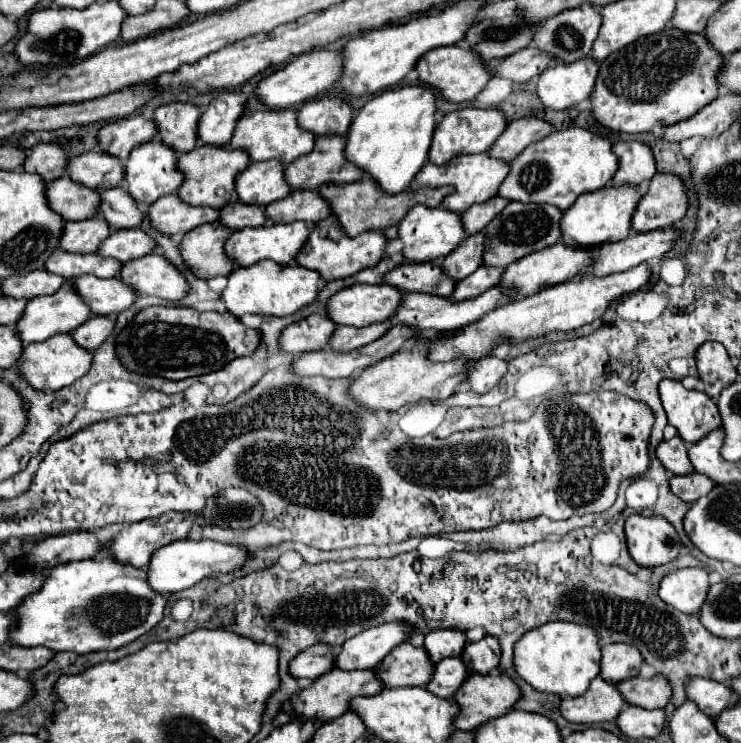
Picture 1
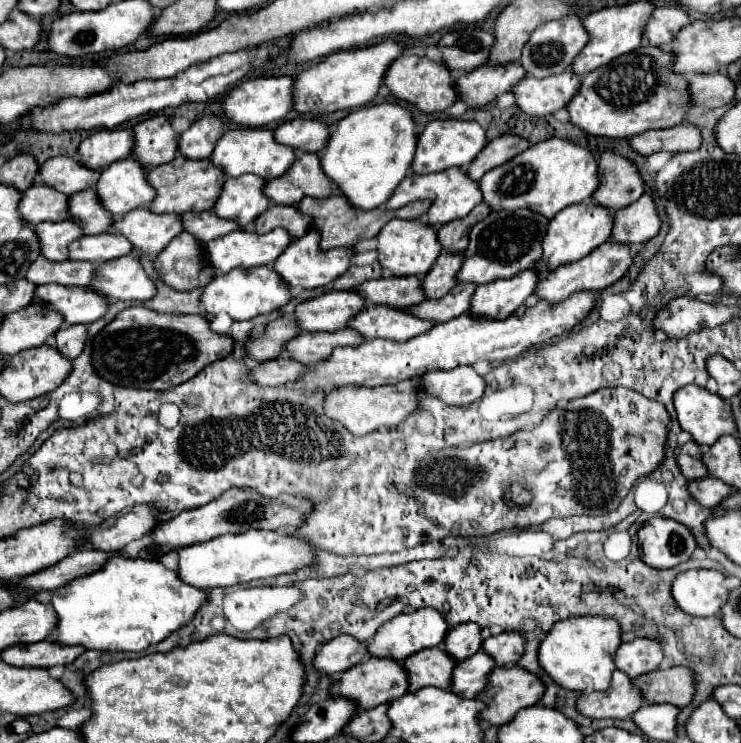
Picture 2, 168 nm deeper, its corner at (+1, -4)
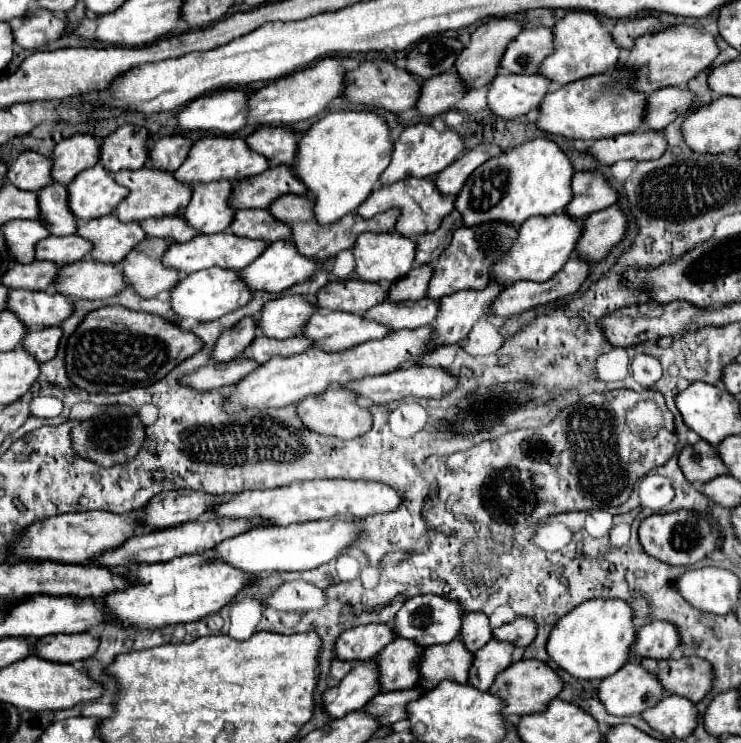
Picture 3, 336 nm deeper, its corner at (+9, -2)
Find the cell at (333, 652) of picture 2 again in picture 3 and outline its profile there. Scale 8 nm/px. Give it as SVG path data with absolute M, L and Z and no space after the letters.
M370 623L370 625L358 625L350 631L344 631L338 637L338 659L344 661L364 661L374 659L386 643L394 641L394 629L386 623Z

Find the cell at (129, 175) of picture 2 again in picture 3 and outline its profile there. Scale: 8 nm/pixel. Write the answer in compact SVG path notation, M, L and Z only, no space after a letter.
M98 163L68 185L68 207L78 221L90 221L110 215L126 195L128 191Z

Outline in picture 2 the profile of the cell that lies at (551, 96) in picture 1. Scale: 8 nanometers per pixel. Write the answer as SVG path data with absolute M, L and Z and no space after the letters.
M568 69L558 77L544 77L536 79L526 75L512 91L516 95L518 107L536 117L546 117L570 103L570 99L578 93L582 77Z

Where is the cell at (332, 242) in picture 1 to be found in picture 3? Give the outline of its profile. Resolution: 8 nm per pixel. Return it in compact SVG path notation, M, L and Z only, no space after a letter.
M290 239L270 243L264 253L244 267L238 275L250 291L282 293L278 289L290 289L296 283L306 281L316 267L316 259L298 255Z

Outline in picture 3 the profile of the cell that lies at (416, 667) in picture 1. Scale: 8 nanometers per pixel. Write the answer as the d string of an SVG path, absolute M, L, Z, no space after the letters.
M462 641L426 647L424 655L420 657L418 687L430 691L444 679L468 683L468 671L472 667L472 661L474 653L470 653Z

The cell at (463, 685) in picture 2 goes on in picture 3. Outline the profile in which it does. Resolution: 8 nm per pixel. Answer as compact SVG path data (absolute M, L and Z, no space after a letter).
M492 639L490 643L486 643L486 647L474 653L474 663L470 669L470 685L480 691L488 691L496 675L512 665L512 653L514 645L508 641L502 643L498 639Z

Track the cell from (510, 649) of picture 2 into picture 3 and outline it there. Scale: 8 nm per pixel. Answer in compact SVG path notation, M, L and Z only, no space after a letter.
M518 617L516 621L494 629L494 637L508 641L508 643L514 643L516 647L526 647L534 641L536 631L538 631L538 623L534 619Z

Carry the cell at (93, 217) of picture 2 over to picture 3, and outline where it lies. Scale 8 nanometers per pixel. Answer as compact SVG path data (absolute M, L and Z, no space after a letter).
M50 183L38 193L40 217L38 221L52 235L72 235L76 233L76 219L66 207L66 185Z

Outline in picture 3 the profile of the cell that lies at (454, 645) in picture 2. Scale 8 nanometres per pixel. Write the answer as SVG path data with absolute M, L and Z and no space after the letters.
M482 611L466 613L466 619L462 625L464 625L462 627L462 641L472 653L478 651L480 647L484 647L492 639L492 627L488 621L488 615L484 615Z

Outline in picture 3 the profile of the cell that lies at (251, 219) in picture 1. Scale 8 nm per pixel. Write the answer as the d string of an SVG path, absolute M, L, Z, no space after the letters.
M162 217L162 219L144 219L140 221L140 227L148 237L160 237L160 239L172 239L174 243L186 243L198 231L190 231L186 223L182 223L180 217Z

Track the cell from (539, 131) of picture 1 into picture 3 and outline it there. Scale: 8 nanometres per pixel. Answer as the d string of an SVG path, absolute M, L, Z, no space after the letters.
M478 145L472 151L464 153L460 159L456 159L450 167L446 167L444 171L440 171L434 179L438 191L442 191L442 195L450 197L450 195L458 195L458 191L462 189L464 181L468 179L468 175L480 167L482 163L486 163L488 159L500 155L502 149L498 145Z

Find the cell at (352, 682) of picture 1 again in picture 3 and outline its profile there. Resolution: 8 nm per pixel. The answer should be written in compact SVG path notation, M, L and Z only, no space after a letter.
M396 637L384 651L374 657L380 665L380 689L382 691L398 691L416 687L418 663L422 655L422 647L412 639Z

